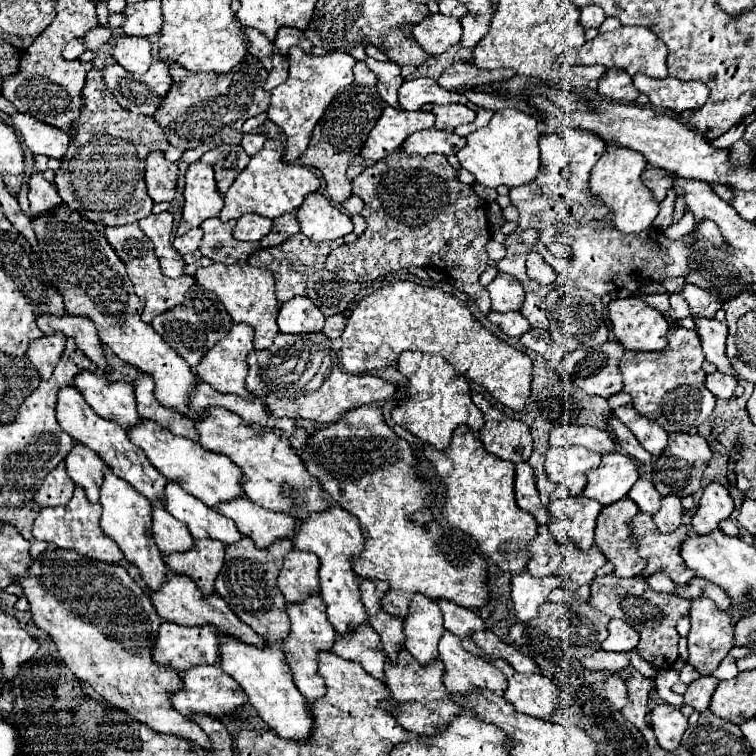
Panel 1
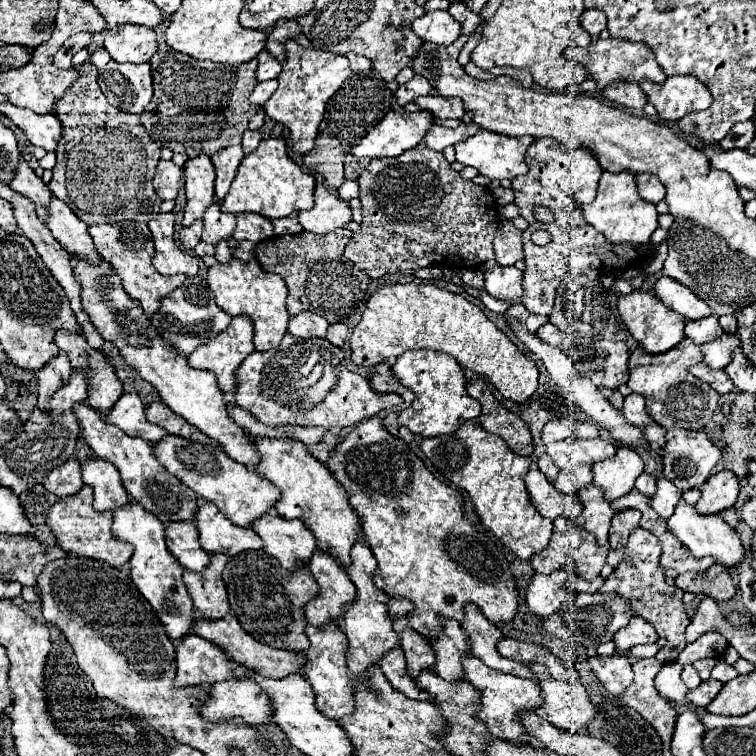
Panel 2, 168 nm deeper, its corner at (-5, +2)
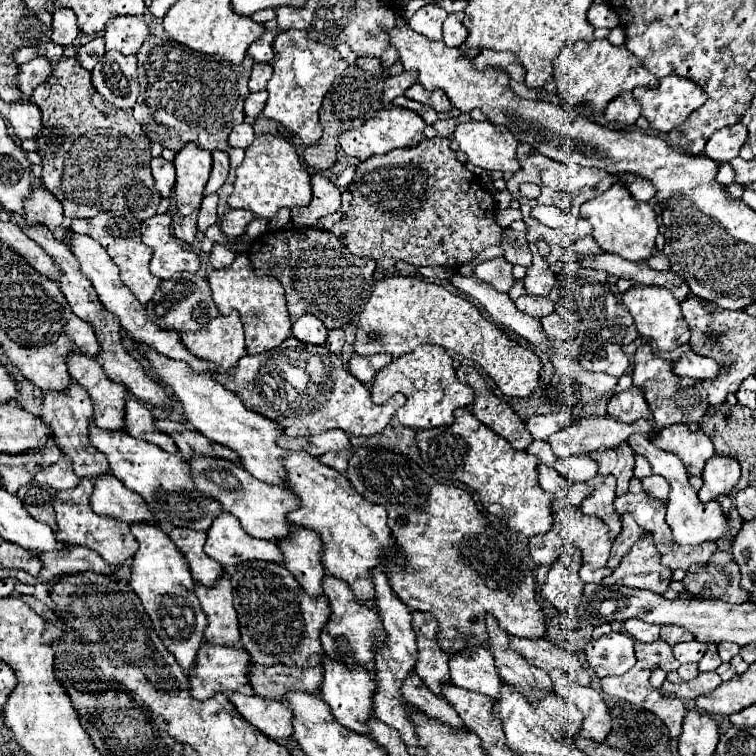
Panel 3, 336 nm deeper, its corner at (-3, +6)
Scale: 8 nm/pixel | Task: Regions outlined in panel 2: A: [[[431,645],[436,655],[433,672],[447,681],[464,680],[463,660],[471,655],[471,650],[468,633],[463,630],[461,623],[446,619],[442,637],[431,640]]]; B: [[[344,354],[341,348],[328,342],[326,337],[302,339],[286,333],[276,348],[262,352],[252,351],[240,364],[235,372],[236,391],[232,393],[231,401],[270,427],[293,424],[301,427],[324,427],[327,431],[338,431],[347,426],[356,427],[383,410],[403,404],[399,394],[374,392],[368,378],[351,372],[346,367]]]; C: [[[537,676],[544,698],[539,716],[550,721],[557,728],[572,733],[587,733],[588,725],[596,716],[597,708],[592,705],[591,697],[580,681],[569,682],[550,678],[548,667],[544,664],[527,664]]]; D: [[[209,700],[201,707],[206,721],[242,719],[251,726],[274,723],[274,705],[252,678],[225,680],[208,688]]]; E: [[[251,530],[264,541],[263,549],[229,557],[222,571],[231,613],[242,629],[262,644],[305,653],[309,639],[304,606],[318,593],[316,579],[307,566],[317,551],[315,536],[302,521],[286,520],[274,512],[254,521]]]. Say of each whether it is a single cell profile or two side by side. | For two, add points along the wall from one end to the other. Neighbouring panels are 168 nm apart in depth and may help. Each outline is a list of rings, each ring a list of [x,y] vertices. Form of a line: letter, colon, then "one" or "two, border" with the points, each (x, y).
A: one
B: one
C: one
D: one
E: two, border (262, 549), (289, 571), (293, 571), (300, 564), (306, 565)

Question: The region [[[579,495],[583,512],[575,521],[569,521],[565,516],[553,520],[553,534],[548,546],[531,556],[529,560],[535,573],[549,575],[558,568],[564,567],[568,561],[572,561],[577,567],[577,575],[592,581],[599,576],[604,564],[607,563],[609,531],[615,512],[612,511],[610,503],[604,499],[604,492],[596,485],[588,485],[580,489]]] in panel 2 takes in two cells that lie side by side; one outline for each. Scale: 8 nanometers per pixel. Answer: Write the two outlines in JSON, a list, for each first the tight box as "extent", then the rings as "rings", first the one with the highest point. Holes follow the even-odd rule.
[{"extent":[576,485,615,545],"rings":[[[588,485],[580,489],[579,495],[583,512],[576,518],[576,525],[595,535],[598,545],[608,545],[611,521],[615,512],[604,499],[604,492],[596,485]]]},{"extent":[529,516,608,581],"rings":[[[562,516],[553,520],[553,534],[548,546],[531,556],[529,564],[533,566],[535,573],[549,575],[558,568],[564,567],[568,561],[572,561],[577,567],[577,575],[592,581],[599,576],[604,564],[607,563],[608,554],[608,545],[598,545],[595,535],[587,532],[585,528],[577,526],[575,521],[569,521],[565,516]]]}]

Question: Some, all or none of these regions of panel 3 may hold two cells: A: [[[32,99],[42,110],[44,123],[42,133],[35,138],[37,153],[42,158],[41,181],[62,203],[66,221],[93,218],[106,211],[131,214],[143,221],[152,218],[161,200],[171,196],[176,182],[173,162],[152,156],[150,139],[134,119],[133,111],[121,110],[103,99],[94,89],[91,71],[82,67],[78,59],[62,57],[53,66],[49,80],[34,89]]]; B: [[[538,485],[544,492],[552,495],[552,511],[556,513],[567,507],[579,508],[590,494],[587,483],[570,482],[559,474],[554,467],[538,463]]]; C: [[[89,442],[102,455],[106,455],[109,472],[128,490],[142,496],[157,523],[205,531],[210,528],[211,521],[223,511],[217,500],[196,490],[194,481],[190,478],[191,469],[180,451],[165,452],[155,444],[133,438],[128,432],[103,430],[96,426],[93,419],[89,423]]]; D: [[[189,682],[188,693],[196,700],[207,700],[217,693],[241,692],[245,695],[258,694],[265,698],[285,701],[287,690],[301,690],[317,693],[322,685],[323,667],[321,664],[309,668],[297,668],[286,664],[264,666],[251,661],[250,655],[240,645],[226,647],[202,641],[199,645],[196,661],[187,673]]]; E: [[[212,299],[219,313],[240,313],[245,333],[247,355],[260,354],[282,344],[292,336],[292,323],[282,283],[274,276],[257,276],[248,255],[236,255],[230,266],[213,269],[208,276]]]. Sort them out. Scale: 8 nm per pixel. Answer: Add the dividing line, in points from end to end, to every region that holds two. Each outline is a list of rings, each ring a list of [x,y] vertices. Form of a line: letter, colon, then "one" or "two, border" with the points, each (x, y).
A: two, border (153, 157), (148, 166), (154, 181), (155, 190), (162, 199)
B: one
C: one
D: two, border (251, 661), (247, 665), (247, 679), (254, 693)
E: one

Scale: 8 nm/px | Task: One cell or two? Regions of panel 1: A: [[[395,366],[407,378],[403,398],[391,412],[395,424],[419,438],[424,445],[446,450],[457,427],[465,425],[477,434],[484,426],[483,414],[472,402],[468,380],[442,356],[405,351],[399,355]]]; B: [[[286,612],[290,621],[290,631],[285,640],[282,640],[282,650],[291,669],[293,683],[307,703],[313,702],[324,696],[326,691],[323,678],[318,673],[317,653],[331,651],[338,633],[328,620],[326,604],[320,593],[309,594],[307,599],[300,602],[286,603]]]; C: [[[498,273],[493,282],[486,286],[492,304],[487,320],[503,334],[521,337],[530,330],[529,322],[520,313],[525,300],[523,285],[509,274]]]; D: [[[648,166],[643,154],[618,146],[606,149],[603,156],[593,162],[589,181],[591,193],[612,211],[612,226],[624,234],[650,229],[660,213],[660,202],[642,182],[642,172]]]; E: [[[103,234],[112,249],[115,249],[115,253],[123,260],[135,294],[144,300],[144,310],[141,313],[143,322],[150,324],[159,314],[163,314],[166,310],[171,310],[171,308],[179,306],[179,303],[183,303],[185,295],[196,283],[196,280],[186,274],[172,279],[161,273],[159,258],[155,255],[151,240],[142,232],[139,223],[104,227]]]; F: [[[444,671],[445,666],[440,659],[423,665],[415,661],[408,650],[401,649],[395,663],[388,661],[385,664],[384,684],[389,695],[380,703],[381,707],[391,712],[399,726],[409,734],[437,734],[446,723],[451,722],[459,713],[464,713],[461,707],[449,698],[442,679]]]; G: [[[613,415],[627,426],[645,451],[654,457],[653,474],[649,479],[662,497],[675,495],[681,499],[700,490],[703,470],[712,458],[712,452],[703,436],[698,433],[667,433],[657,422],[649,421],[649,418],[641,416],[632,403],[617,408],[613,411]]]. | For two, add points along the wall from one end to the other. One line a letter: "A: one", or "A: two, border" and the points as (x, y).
A: one
B: one
C: two, border (492, 311), (506, 311), (519, 311)
D: one
E: one
F: one
G: two, border (668, 433), (667, 444), (655, 460)

